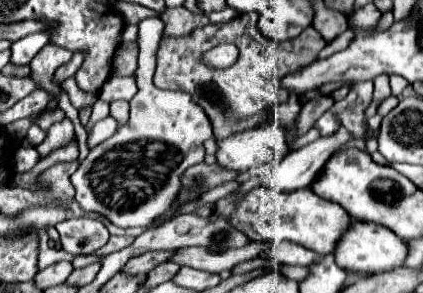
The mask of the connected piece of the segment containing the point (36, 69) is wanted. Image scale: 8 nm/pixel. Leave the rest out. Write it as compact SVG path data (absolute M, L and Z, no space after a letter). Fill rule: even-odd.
M48 43L35 55L30 63L30 78L36 79L41 89L54 95L54 99L48 104L48 109L57 108L59 103L60 86L53 82L54 71L60 65L67 63L71 57L72 52Z

